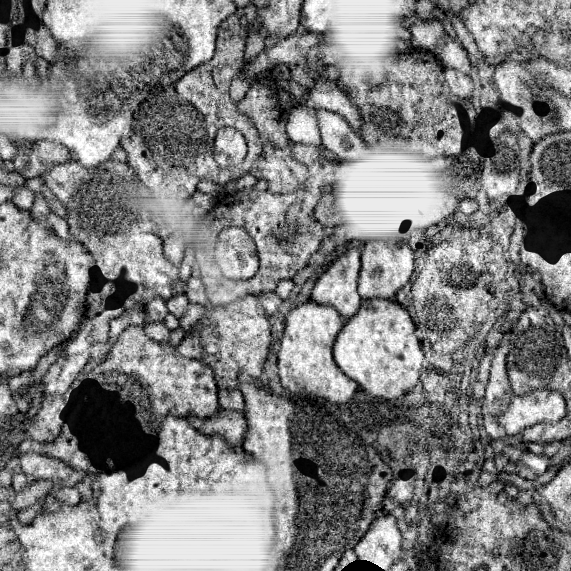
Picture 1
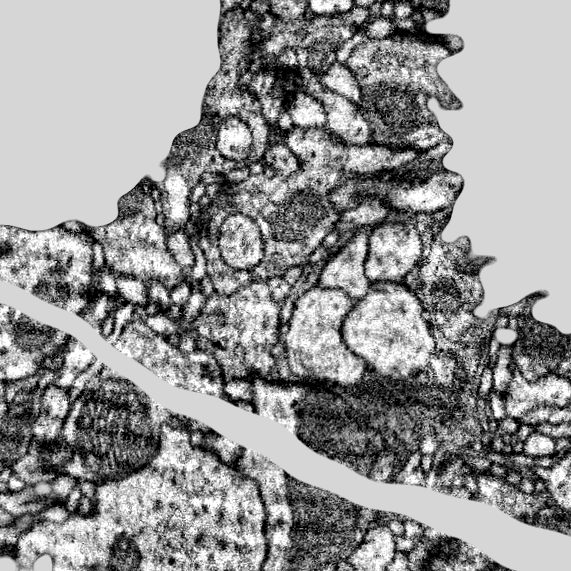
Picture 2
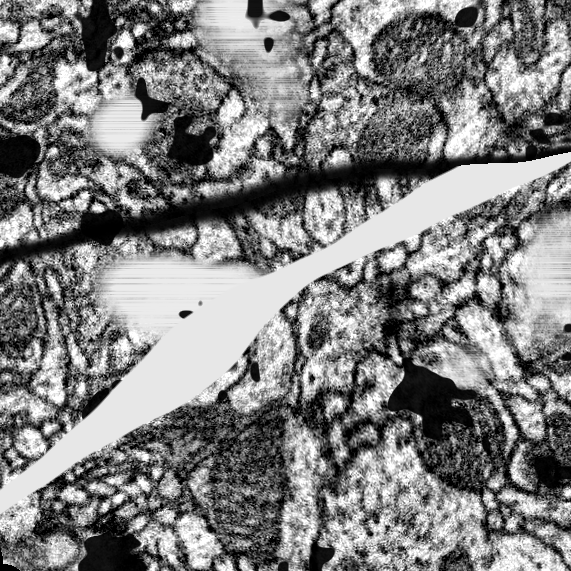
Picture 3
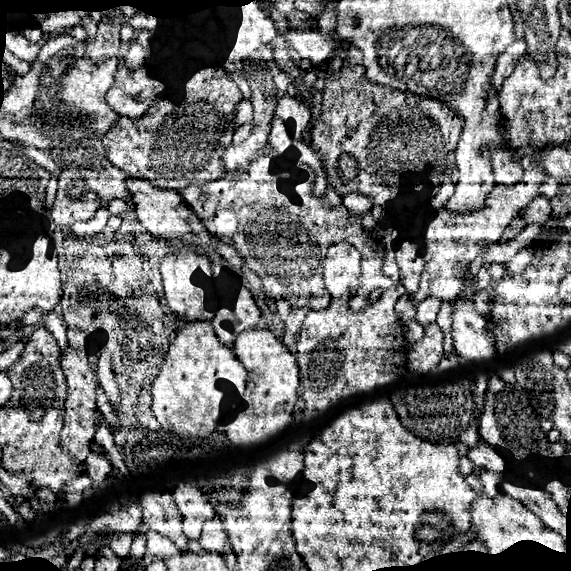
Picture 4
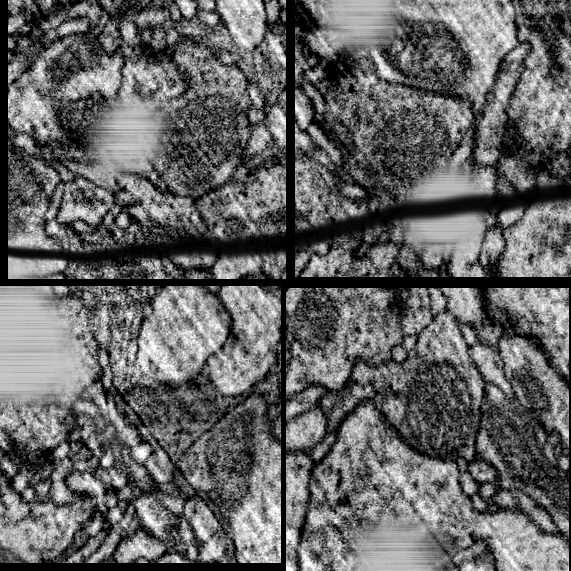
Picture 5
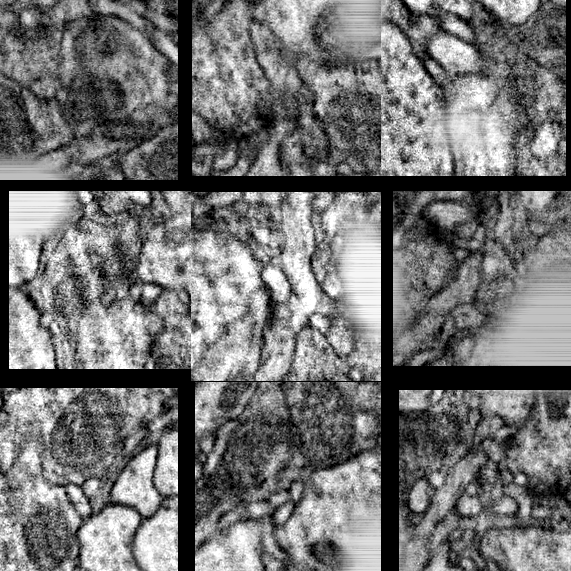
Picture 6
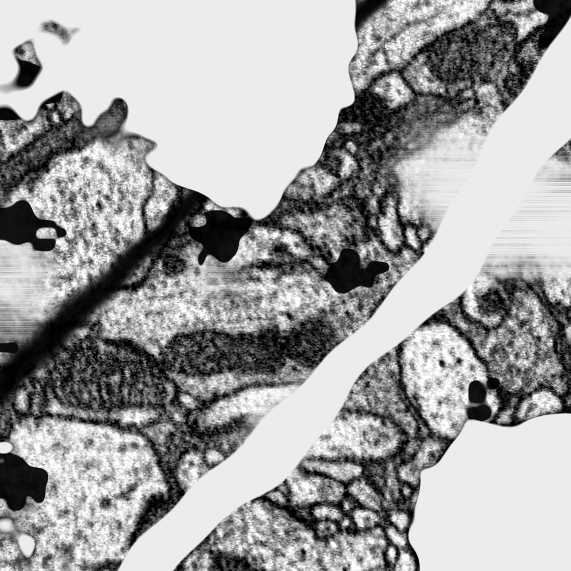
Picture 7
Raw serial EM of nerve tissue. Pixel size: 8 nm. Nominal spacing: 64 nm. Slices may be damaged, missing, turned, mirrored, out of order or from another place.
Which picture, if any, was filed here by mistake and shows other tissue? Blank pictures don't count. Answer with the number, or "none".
7

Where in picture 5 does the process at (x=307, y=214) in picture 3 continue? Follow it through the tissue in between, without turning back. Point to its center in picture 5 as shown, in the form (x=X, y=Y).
(x=334, y=314)

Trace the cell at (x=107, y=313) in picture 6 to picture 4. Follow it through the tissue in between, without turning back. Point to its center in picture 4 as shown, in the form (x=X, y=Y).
(x=81, y=415)

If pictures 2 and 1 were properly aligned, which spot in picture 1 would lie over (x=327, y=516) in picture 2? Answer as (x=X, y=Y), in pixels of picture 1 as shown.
(x=332, y=505)

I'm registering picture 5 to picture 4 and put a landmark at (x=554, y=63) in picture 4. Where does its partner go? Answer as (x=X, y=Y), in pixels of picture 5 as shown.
(x=563, y=65)

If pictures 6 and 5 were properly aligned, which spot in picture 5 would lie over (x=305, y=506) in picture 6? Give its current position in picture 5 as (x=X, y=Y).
(x=456, y=496)

